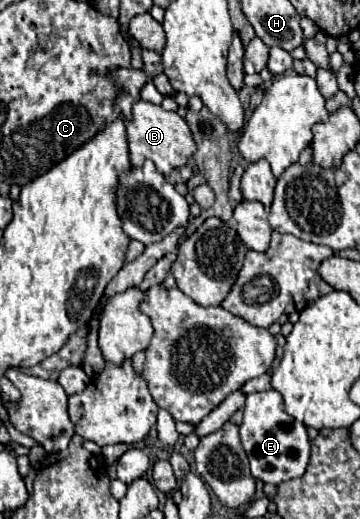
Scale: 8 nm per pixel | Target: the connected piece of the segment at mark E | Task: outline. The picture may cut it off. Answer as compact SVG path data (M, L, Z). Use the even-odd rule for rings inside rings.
M275 389L247 395L243 405L241 443L249 457L251 475L263 483L273 483L273 485L301 477L303 471L307 469L311 455L311 443L305 425L285 413L283 397Z

